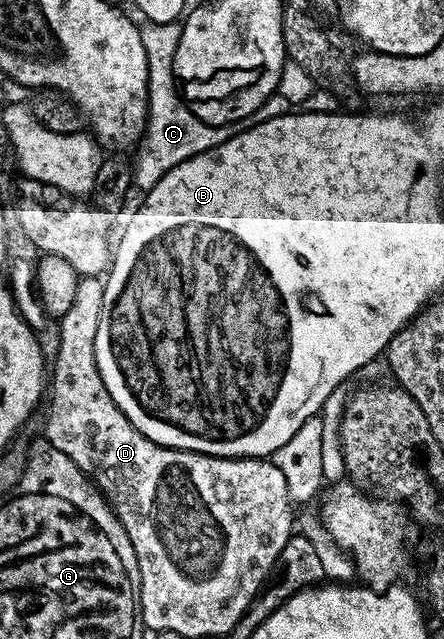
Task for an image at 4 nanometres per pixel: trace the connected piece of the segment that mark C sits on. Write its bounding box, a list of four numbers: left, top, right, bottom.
[134,21,230,192]

